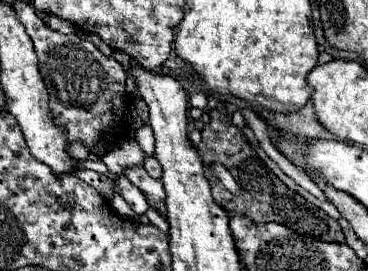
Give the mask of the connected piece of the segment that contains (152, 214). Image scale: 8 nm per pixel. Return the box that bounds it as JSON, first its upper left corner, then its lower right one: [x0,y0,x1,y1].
[147,203,169,233]

